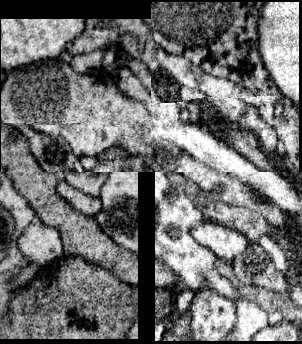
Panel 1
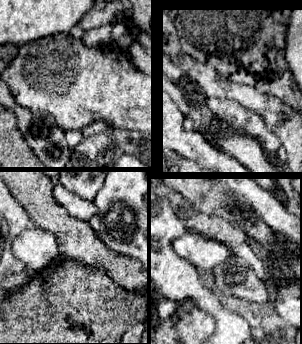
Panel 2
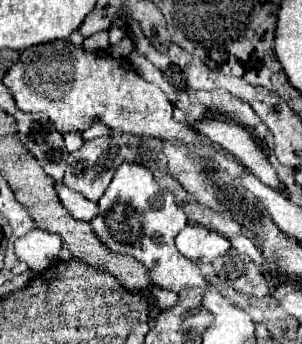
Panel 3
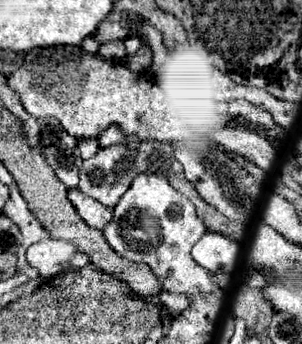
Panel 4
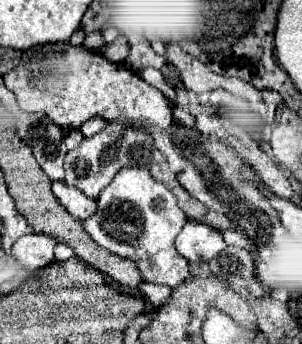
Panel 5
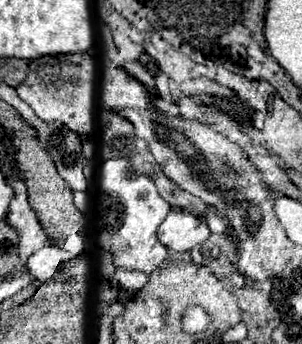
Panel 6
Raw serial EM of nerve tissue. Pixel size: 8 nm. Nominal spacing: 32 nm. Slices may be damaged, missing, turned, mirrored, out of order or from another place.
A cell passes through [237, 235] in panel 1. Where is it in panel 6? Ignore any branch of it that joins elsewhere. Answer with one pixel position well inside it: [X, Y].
[182, 232]

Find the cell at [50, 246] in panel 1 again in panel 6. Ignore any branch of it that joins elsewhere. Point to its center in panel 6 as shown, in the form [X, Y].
[48, 264]

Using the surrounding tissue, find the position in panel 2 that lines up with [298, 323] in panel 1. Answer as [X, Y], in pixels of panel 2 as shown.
[280, 335]

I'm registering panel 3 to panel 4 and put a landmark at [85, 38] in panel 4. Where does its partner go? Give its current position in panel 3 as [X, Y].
[73, 32]

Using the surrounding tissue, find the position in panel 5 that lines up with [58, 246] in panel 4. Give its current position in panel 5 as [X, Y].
[44, 239]

